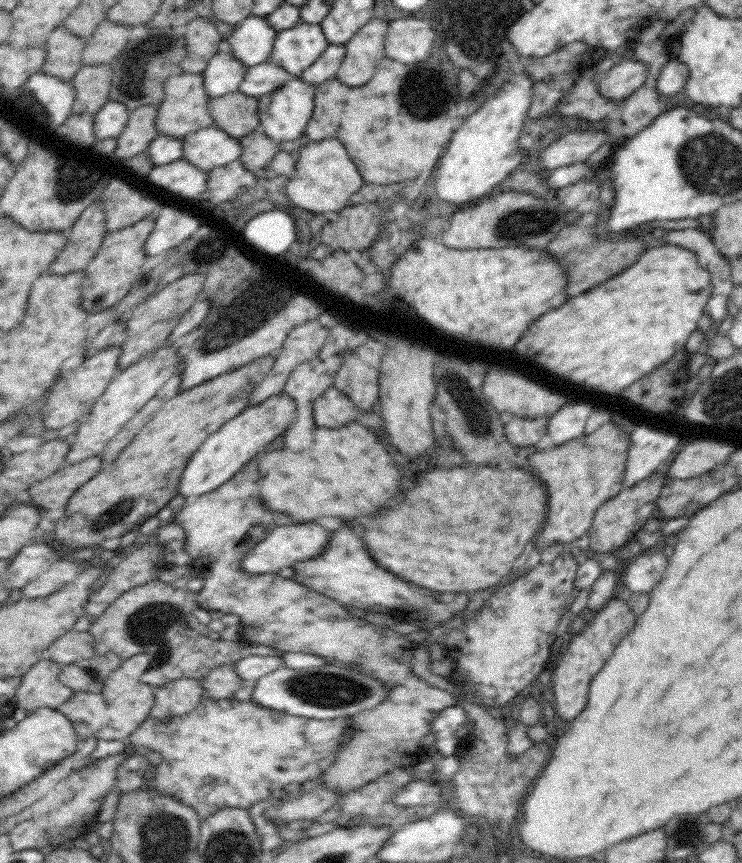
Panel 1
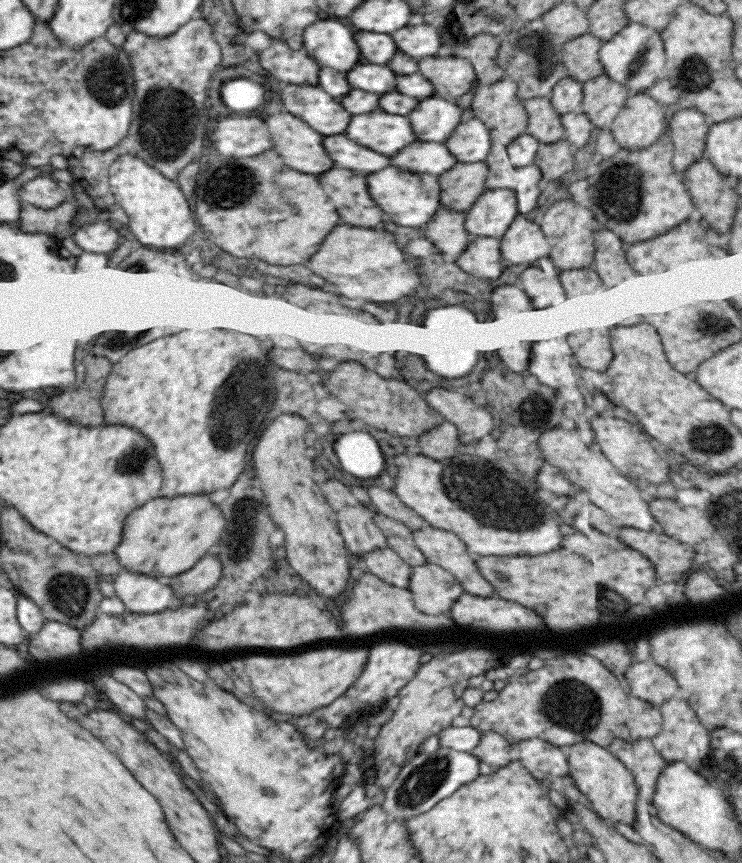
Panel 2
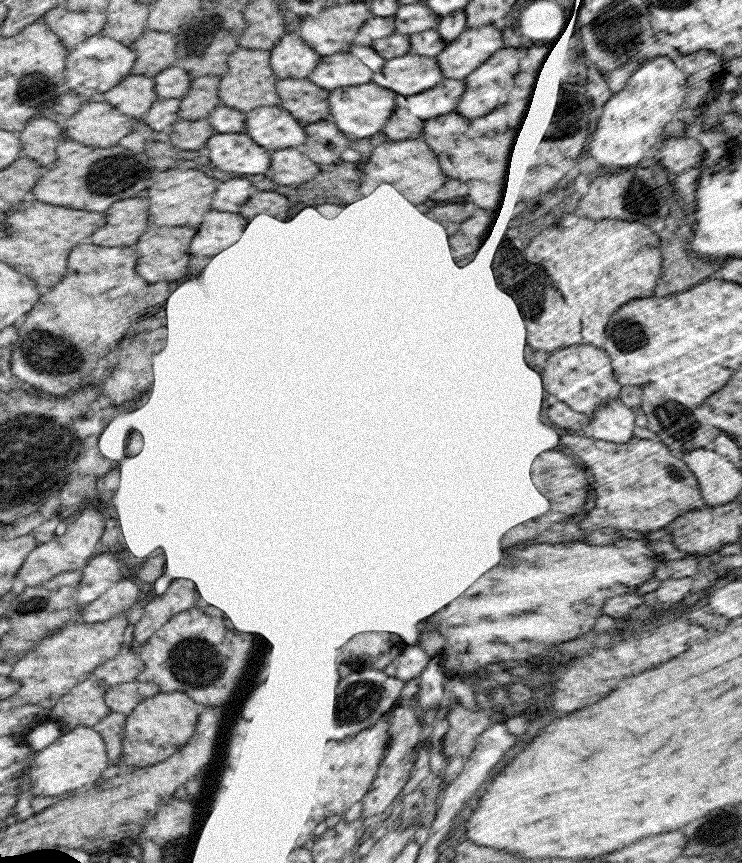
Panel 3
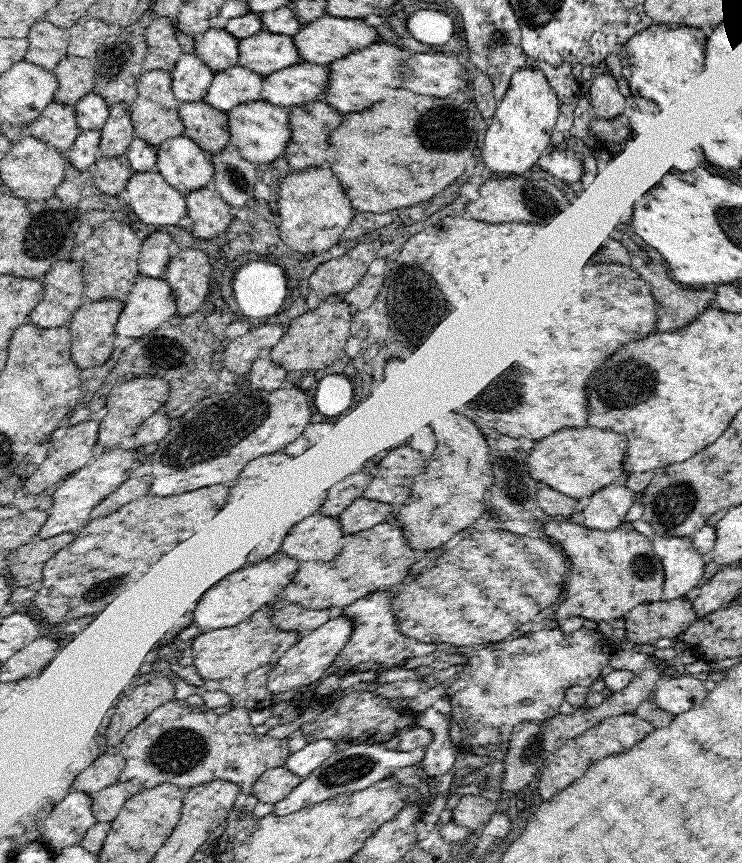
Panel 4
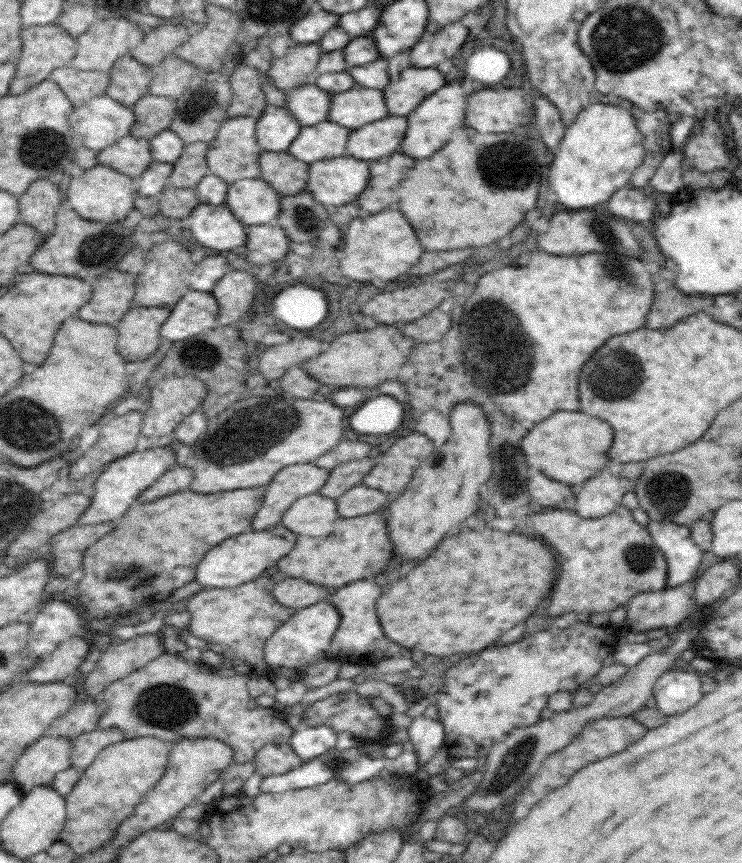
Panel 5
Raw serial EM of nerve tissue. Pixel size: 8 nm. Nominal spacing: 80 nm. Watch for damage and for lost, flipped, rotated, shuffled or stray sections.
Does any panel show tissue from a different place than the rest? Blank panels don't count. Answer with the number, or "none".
none

